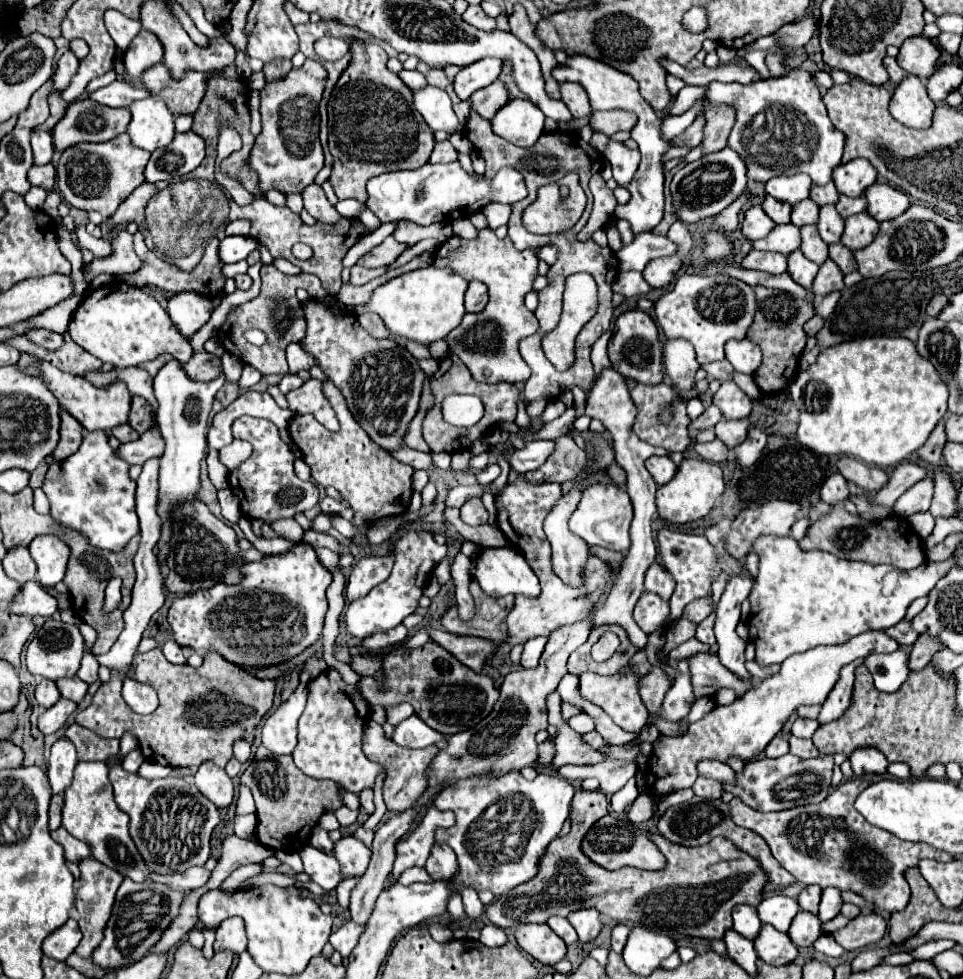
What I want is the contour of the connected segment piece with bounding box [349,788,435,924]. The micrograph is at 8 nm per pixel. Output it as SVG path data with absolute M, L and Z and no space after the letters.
M435 788L429 790L427 794L423 794L421 800L419 800L419 804L415 804L415 806L409 808L409 810L405 810L403 814L393 816L391 820L387 820L387 822L375 832L373 856L371 856L369 868L367 868L367 872L361 876L361 880L357 882L357 886L355 886L353 892L351 892L351 906L349 906L349 916L351 916L349 920L351 920L351 922L365 924L365 922L369 920L369 916L371 916L371 912L373 912L373 908L375 908L375 900L377 900L377 896L381 894L381 890L383 890L383 886L385 886L385 880L387 880L387 876L389 876L389 872L391 872L391 868L393 868L393 860L395 860L395 842L397 842L397 838L401 838L401 836L405 834L405 830L409 828L409 824L411 824L415 812L417 812L417 808L419 808L421 804L431 802L433 794L435 794Z

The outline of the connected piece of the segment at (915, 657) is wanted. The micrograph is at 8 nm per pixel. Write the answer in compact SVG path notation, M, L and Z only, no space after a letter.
M919 636L917 642L911 648L911 656L909 656L909 670L911 672L919 672L923 666L927 666L931 662L931 656L941 648L941 642L929 636Z

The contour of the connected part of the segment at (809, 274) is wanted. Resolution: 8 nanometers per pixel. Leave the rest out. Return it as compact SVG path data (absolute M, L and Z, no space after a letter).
M795 250L795 252L791 252L789 256L787 256L787 272L789 272L789 276L797 282L797 284L801 284L801 286L805 286L805 288L811 288L811 282L813 282L813 278L815 278L815 274L817 274L817 264L815 262L811 262L811 260L807 260L805 256L803 256L803 252L799 252L799 250Z

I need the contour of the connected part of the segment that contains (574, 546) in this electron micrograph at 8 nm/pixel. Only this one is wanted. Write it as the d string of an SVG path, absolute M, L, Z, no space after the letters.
M573 488L545 518L545 536L551 544L551 566L563 584L573 584L573 588L583 584L583 560L587 560L587 544L567 528L567 520L579 498L581 490Z

